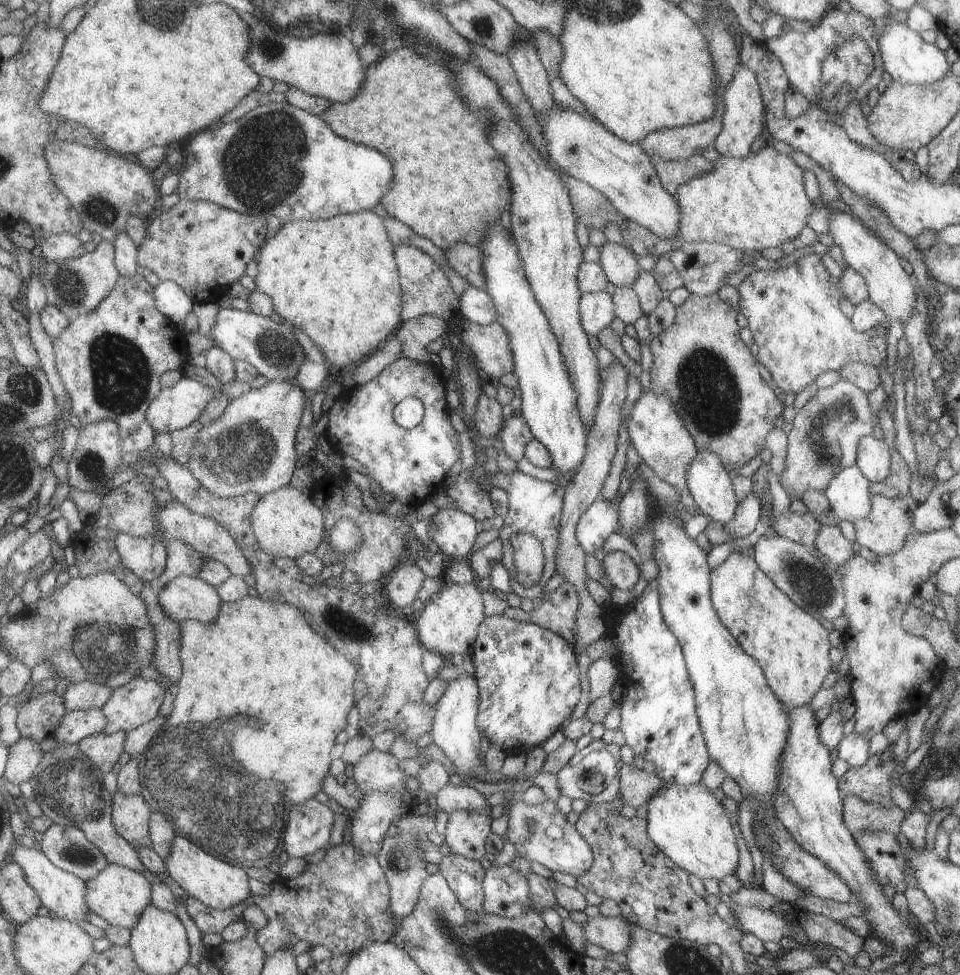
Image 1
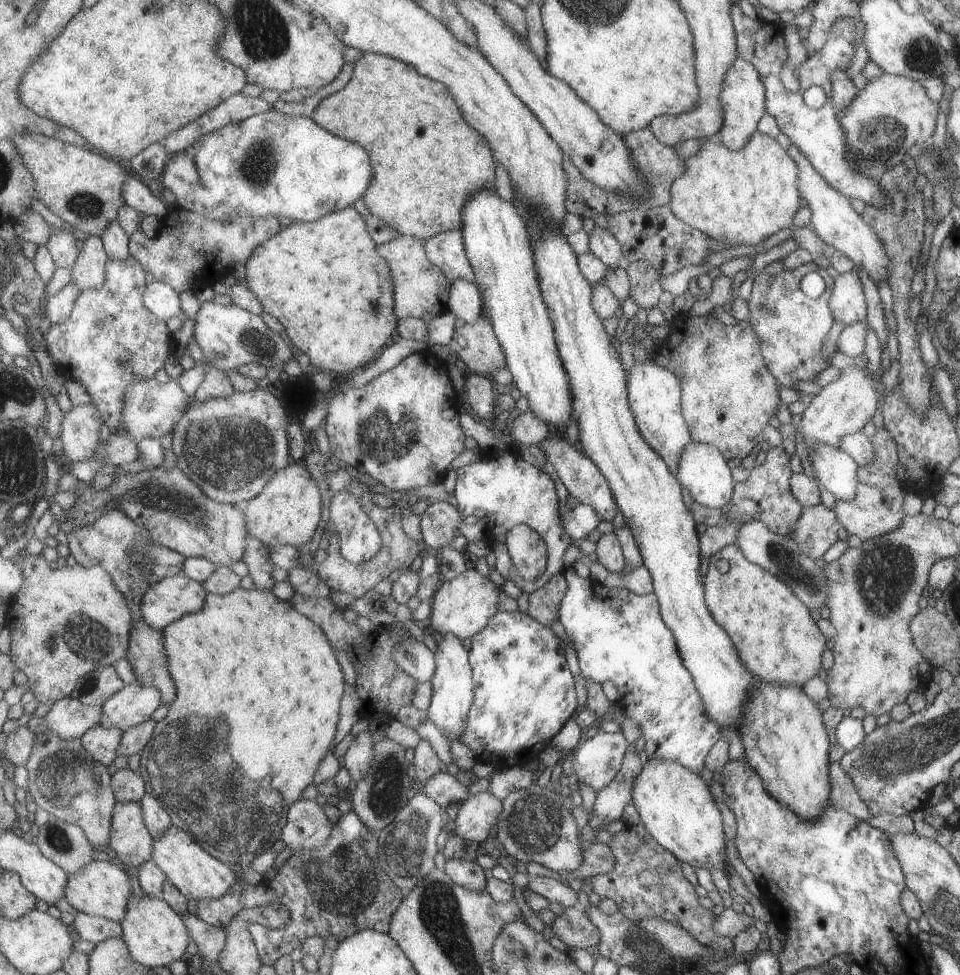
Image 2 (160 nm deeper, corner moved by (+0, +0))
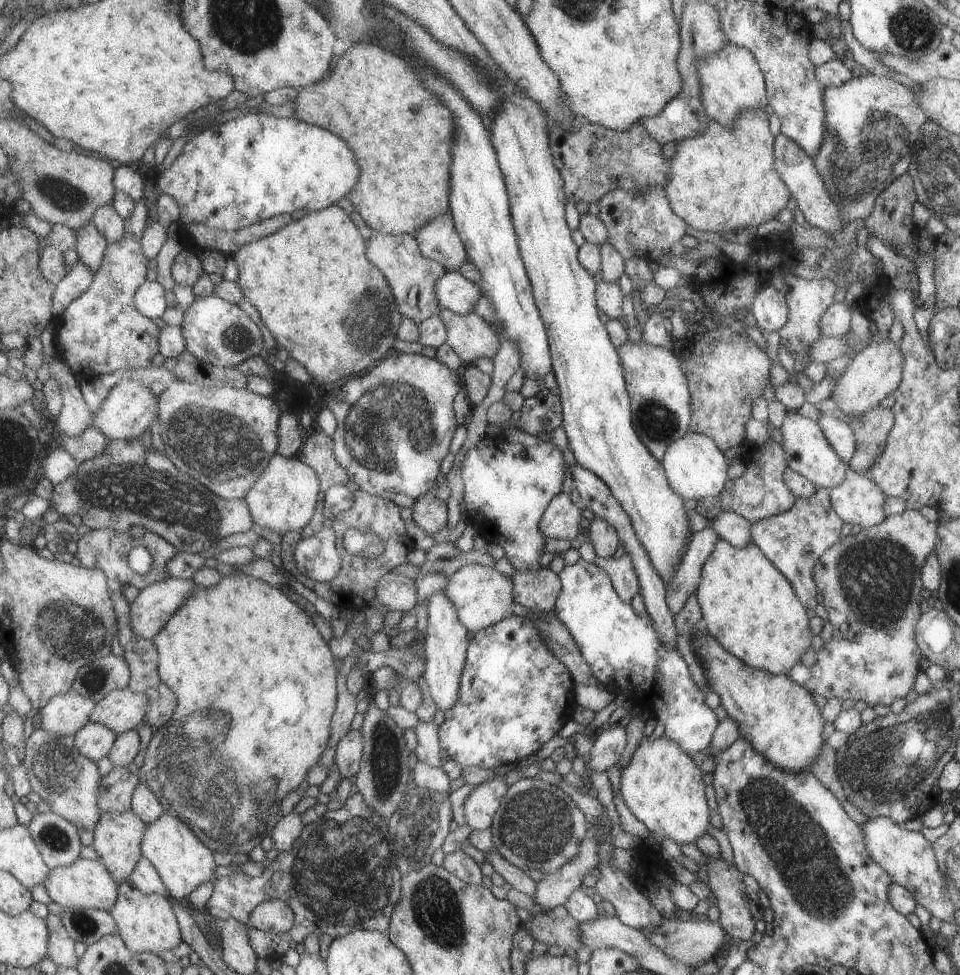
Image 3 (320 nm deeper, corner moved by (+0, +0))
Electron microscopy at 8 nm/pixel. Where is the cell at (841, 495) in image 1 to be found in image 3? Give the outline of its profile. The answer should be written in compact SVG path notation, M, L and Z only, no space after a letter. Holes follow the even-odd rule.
M789 411L784 414L783 421L778 427L782 436L782 448L787 460L787 466L804 476L816 487L823 487L829 491L833 485L843 480L847 464L831 450L828 442L817 423L808 417L802 416L797 411Z

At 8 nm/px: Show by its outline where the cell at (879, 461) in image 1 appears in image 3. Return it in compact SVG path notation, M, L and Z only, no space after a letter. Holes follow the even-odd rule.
M821 413L815 421L831 450L847 464L853 456L856 444L850 426L833 415Z

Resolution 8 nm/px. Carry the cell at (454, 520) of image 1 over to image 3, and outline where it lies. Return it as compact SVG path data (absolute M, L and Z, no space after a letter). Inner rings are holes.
M433 491L419 495L412 505L412 521L429 536L446 523L445 501L437 498Z

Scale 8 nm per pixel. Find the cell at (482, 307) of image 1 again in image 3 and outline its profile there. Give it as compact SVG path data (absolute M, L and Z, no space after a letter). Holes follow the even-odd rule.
M446 270L435 284L436 299L439 308L464 315L471 312L480 295L480 288L465 279L457 271Z

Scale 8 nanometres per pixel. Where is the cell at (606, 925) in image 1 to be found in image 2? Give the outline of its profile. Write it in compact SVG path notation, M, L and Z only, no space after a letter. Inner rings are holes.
M579 907L564 908L550 924L550 928L569 950L597 946L600 939L598 928L589 922Z

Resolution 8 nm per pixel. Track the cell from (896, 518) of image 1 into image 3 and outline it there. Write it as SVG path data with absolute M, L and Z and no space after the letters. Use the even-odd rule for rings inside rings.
M849 466L843 480L833 485L828 495L835 514L853 527L872 527L886 517L882 510L886 498L883 490Z

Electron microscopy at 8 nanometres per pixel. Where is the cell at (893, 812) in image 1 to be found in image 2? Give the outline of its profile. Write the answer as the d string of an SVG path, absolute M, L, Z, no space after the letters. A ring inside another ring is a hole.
M832 762L830 764L831 792L829 792L828 804L843 809L851 816L865 821L871 814L864 805L864 802L859 798L851 779L843 772L838 762Z

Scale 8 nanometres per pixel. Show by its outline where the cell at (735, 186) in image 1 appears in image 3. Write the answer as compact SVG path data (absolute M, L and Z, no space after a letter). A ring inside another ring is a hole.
M745 111L735 119L730 127L719 124L712 118L700 135L676 141L673 156L668 159L668 179L664 193L671 210L689 226L703 232L741 230L745 226L757 227L758 224L773 219L789 204L789 191L776 172L774 163L774 136L771 136L765 111Z

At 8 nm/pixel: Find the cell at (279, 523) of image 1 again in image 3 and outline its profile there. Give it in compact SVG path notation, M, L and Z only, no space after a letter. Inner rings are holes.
M273 455L267 470L248 492L249 503L256 527L269 528L283 538L288 532L301 531L315 514L321 482L317 472L297 456Z

